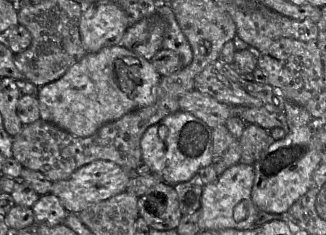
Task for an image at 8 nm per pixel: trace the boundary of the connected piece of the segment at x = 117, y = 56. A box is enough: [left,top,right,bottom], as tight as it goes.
[37,44,161,137]

